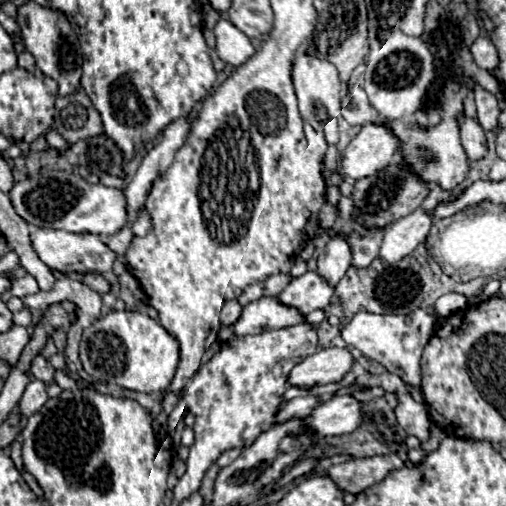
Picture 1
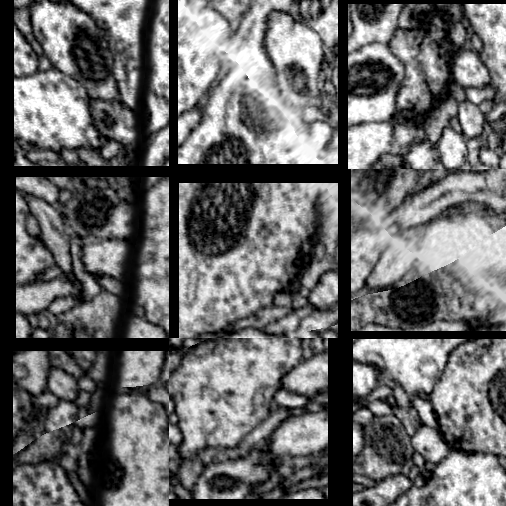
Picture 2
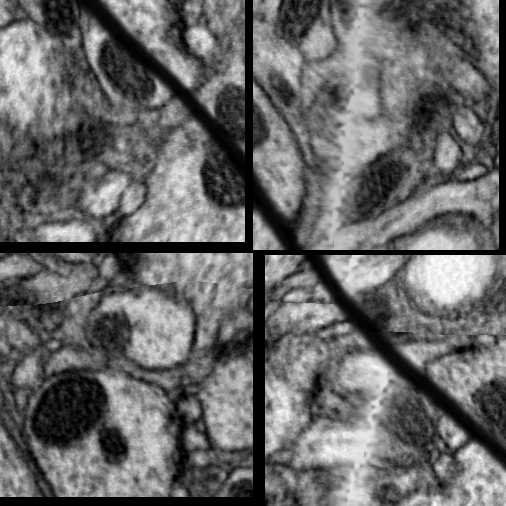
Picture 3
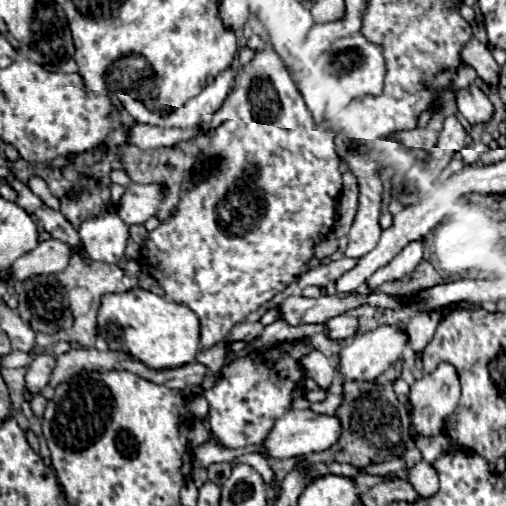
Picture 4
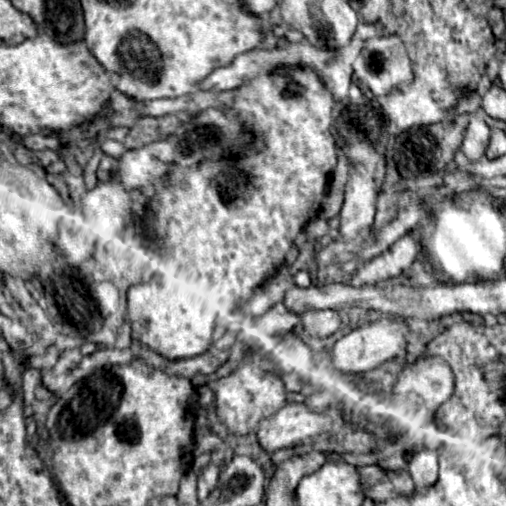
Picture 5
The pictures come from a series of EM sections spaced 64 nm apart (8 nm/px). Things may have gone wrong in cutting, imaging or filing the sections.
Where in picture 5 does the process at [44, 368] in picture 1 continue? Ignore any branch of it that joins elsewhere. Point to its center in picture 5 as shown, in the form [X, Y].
[31, 316]

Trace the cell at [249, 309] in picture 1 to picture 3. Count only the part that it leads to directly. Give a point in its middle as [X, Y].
[298, 314]

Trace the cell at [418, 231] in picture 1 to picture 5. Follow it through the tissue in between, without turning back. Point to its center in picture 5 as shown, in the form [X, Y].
[392, 262]

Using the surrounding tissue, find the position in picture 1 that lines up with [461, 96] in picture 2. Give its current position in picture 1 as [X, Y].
[480, 86]

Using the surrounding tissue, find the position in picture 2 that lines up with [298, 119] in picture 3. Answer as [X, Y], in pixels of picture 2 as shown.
[301, 96]

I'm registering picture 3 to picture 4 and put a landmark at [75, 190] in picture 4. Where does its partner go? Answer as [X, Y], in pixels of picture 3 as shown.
[40, 196]

